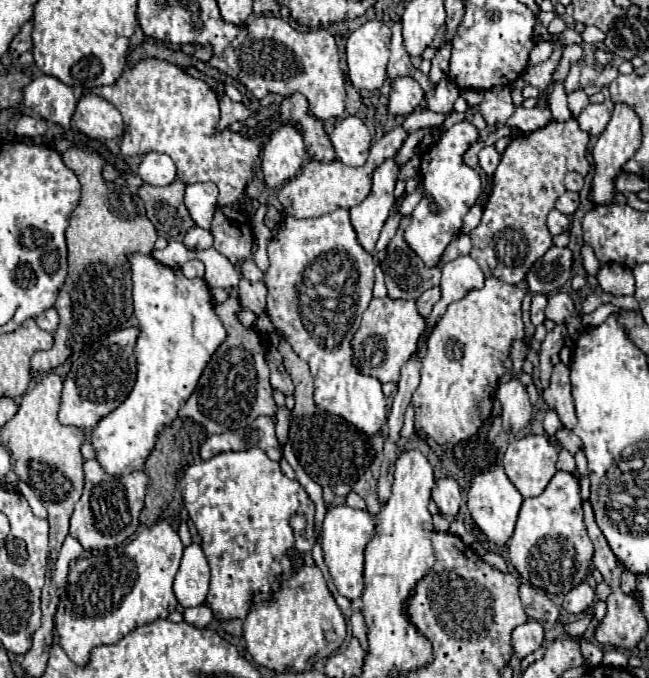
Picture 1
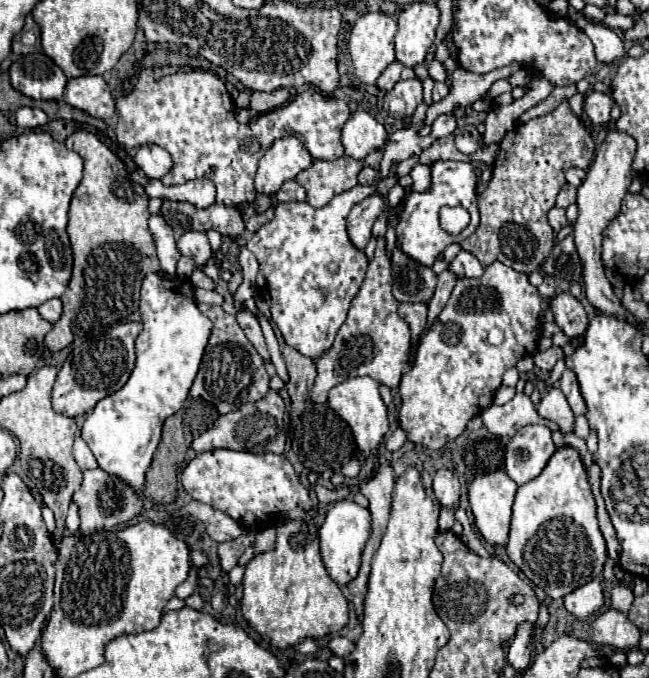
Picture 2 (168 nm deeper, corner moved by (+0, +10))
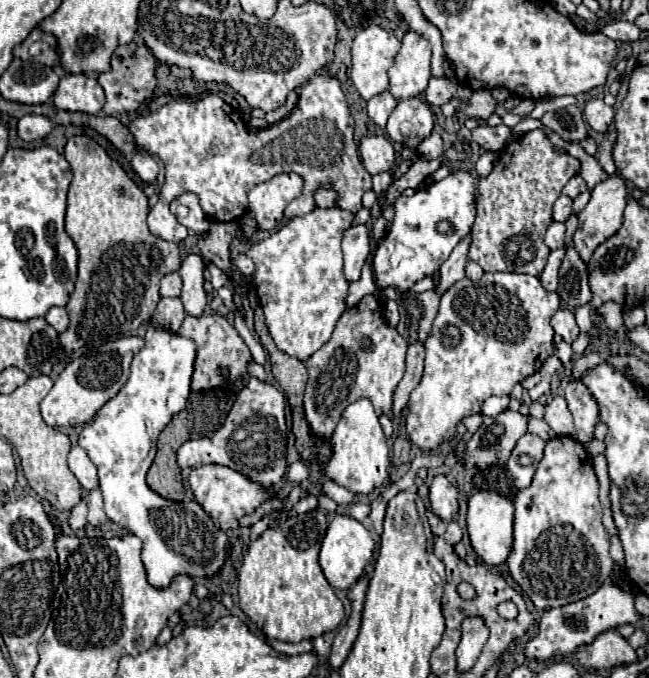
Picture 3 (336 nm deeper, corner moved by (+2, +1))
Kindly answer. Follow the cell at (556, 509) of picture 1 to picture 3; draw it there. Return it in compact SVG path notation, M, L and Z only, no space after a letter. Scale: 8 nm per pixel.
M569 436L549 440L531 486L517 492L513 506L513 548L507 558L507 566L511 576L531 598L535 608L549 610L565 606L569 602L577 602L593 594L609 580L613 570L613 560L609 556L609 534L601 524L601 504L597 498L597 478L593 472L591 456L585 452L581 442Z

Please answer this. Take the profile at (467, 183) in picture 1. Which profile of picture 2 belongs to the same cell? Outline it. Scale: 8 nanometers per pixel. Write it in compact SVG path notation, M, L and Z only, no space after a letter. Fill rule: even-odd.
M437 161L431 165L431 173L433 173L431 189L425 193L409 193L409 197L405 199L405 207L401 209L401 215L399 215L399 223L395 227L397 245L401 247L401 251L409 259L413 259L425 267L431 267L435 263L435 259L445 251L447 245L461 243L479 225L476 193L478 178L473 167L469 163L461 163L461 161ZM443 205L461 205L469 211L471 223L467 225L465 231L461 231L459 235L449 235L439 227L439 207L443 207Z

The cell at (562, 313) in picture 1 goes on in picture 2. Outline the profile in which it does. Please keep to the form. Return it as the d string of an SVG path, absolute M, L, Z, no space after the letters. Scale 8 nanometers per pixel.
M557 293L551 303L549 303L555 323L559 325L559 329L569 335L569 337L577 337L583 335L587 329L587 313L583 309L583 305L571 295L571 293Z

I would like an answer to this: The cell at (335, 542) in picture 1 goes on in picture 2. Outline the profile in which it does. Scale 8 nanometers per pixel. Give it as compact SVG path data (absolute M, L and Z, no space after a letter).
M337 501L329 505L325 523L319 529L319 539L321 539L321 557L327 567L329 577L339 583L347 585L357 577L359 565L361 565L361 553L365 547L365 541L371 535L371 513L365 507L359 507L355 501Z

